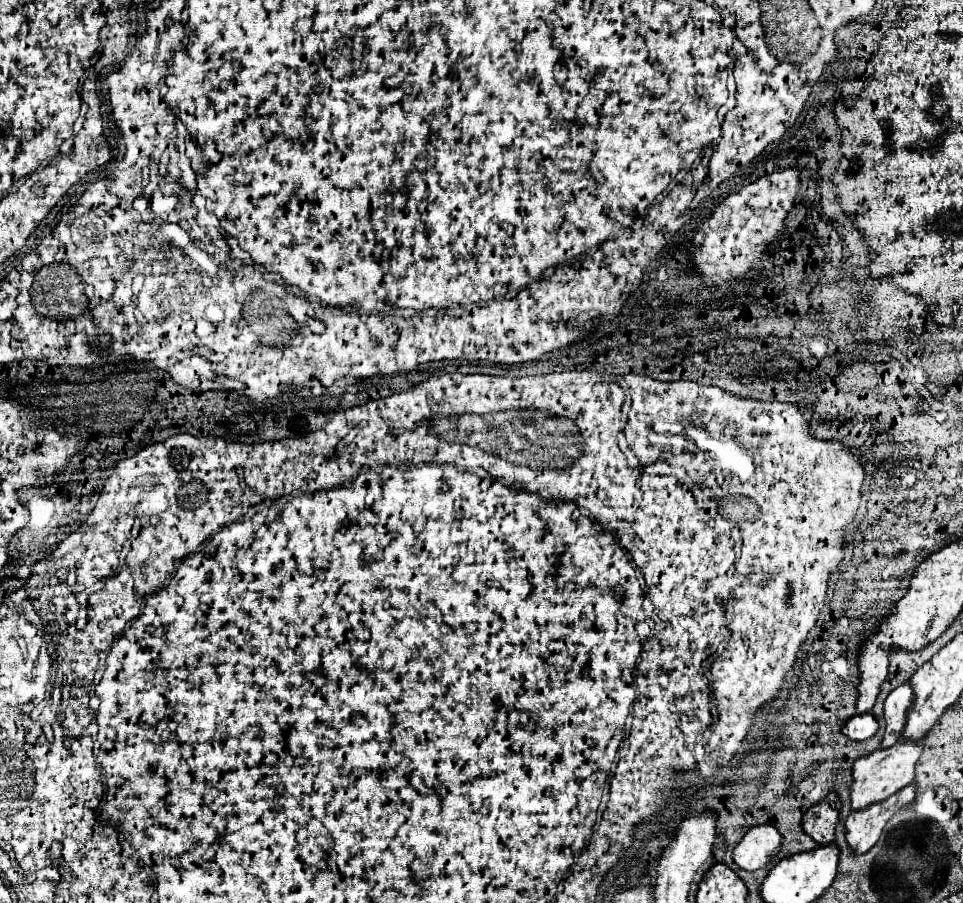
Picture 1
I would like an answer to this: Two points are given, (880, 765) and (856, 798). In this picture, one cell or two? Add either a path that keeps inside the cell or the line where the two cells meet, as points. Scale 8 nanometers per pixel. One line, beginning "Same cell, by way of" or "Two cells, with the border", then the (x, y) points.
Same cell, by way of (870, 782)

